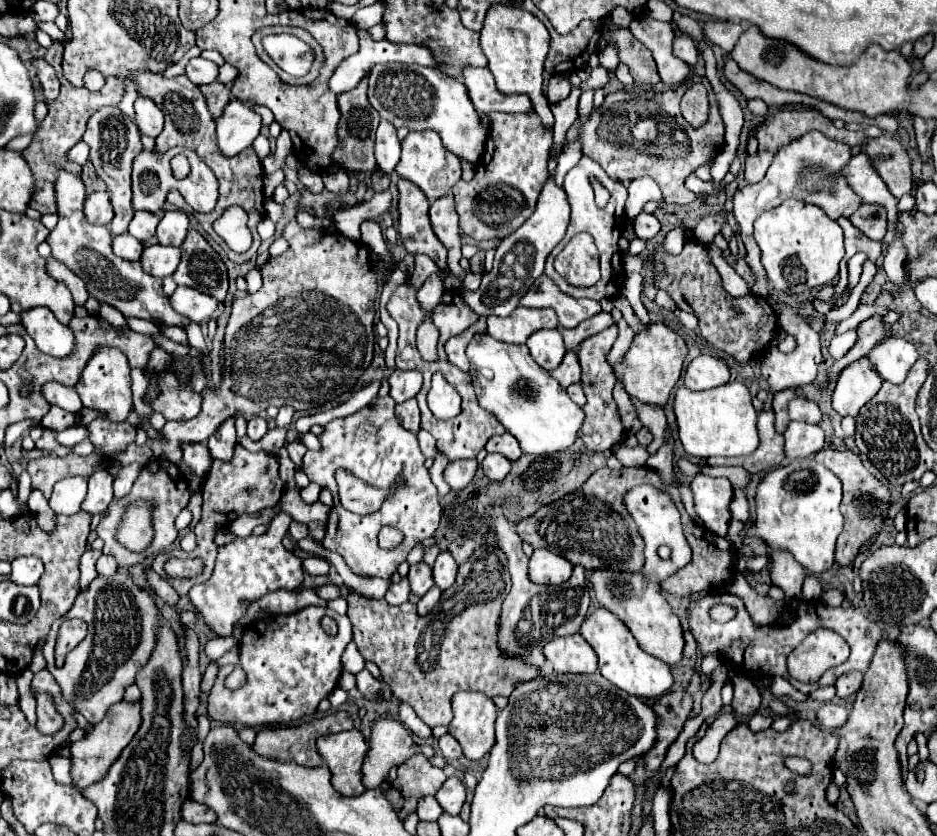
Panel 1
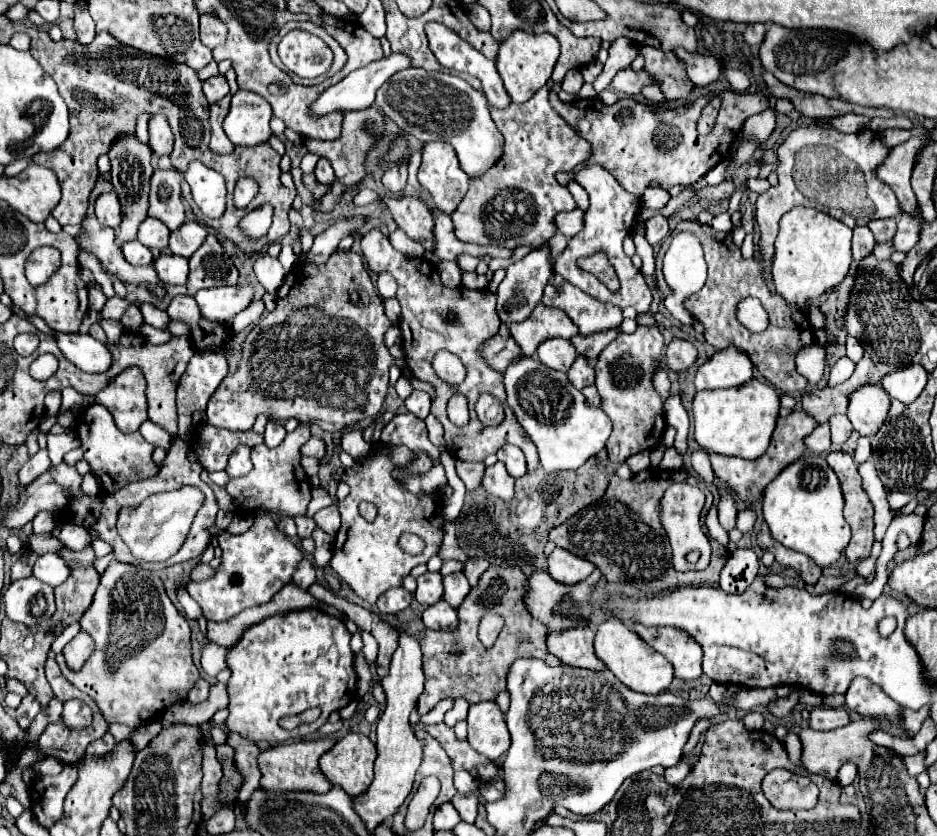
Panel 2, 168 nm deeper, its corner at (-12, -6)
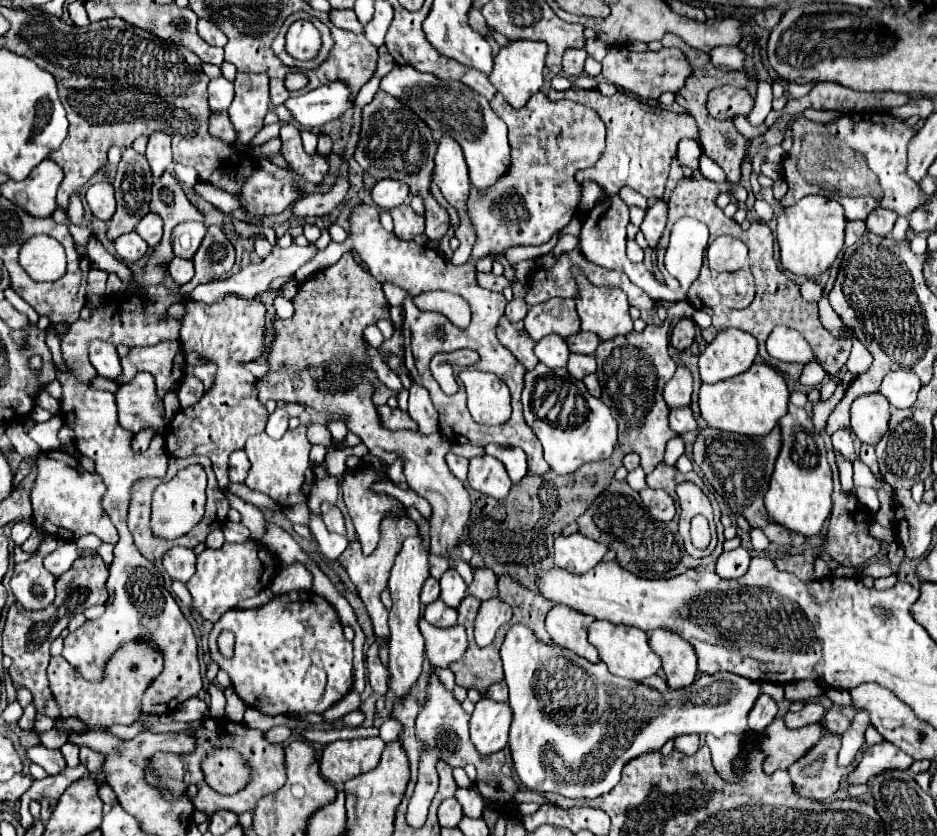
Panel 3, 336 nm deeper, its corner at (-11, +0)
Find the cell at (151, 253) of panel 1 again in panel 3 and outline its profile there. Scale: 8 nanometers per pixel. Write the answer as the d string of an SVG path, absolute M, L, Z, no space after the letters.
M174 256L168 264L168 274L176 284L186 284L190 282L190 278L194 276L194 266L192 260L182 260L178 256Z

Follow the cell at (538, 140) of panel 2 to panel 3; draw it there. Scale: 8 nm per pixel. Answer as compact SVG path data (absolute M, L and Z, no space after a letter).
M536 92L520 110L512 108L502 94L496 94L490 100L490 106L508 124L512 162L506 174L500 176L494 186L490 186L488 190L470 190L466 202L466 216L470 218L470 224L476 232L476 244L472 250L474 260L480 260L490 252L502 254L506 248L518 244L544 244L556 232L560 232L572 220L582 196L582 186L574 180L574 174L582 168L596 164L596 160L602 156L606 136L602 120L594 110L570 100L550 102L544 92Z

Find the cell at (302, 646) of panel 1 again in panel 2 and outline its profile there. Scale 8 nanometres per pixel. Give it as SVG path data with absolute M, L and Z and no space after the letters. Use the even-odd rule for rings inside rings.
M303 608L291 610L283 614L275 614L265 618L259 624L249 626L237 644L227 650L227 668L231 670L231 678L227 684L229 692L229 718L227 728L231 732L241 734L247 740L259 742L267 740L271 744L281 744L297 736L307 736L323 726L331 712L345 708L357 694L357 674L353 670L353 652L349 648L351 634L343 620L329 616L319 608ZM309 708L319 708L321 716L313 724L301 724L295 730L283 730L279 726L279 718L297 716Z

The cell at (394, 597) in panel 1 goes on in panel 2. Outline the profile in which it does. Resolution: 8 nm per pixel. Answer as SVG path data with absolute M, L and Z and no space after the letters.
M391 588L387 592L383 592L383 596L379 596L377 600L377 608L383 614L397 614L401 610L405 610L411 604L411 594L403 588Z

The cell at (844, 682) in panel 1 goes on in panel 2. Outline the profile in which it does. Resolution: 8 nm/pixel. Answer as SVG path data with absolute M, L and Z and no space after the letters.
M855 678L851 682L845 694L845 706L865 718L887 720L893 726L899 726L903 720L901 706L865 678Z

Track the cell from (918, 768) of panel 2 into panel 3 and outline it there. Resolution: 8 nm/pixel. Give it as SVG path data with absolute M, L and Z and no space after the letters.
M890 742L866 746L866 756L862 756L858 768L848 776L848 782L866 784L870 778L874 778L874 774L880 774L882 770L908 770L912 762L914 760L904 750L898 750Z

